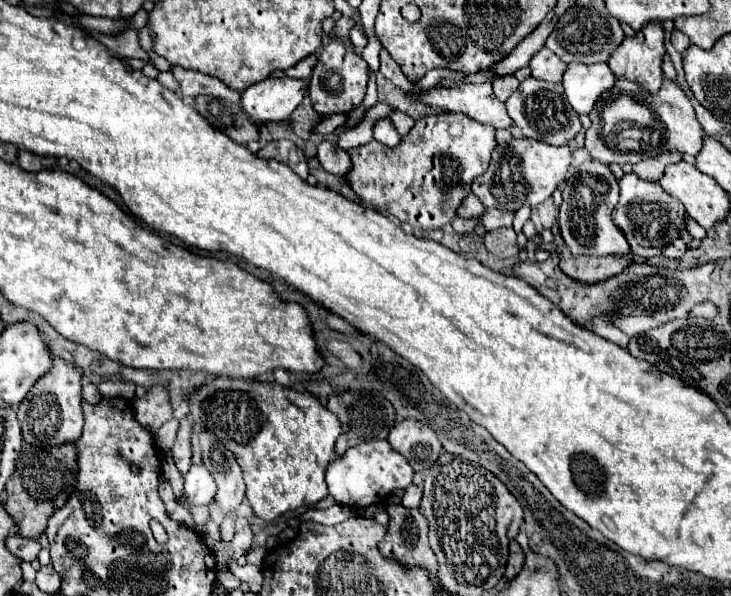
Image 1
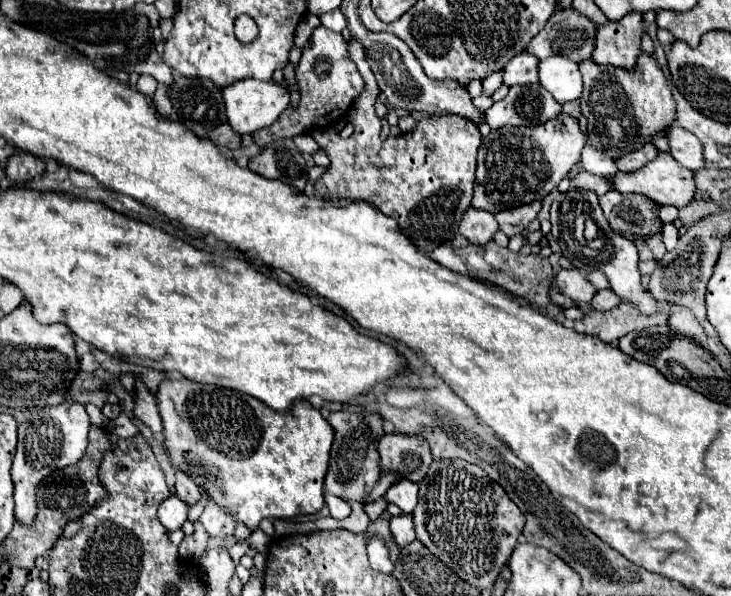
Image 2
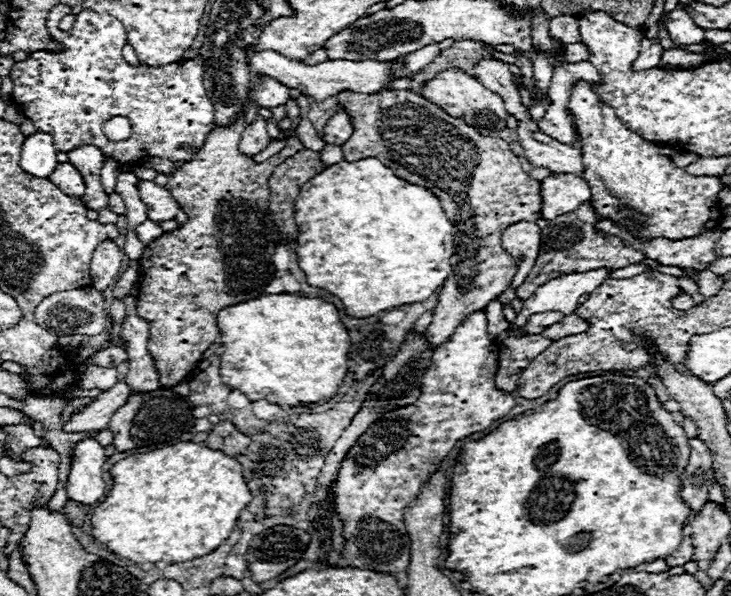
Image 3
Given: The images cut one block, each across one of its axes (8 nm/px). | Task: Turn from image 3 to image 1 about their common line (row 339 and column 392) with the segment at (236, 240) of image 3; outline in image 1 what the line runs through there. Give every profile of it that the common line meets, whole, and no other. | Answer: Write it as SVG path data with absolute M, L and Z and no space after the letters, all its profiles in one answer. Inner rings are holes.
M444 112L426 116L402 136L396 148L368 142L348 150L352 168L346 172L346 180L366 206L400 224L406 222L412 228L436 230L454 220L458 206L470 194L472 180L486 170L494 146L494 128L466 114Z

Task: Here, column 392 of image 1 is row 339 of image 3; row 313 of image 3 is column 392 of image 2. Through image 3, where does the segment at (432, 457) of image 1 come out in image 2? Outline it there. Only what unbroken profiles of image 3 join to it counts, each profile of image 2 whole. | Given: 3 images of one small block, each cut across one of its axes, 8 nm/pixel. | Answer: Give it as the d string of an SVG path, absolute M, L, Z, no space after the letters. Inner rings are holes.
M384 434L378 442L378 454L382 472L396 472L412 482L422 482L432 464L428 442L404 434Z

